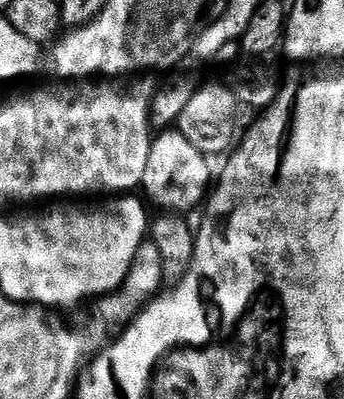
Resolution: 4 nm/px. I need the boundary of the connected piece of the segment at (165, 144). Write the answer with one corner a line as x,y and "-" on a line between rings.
177,129
160,132
153,140
145,172
142,176
142,190
148,197
167,213
186,214
206,196
209,181
209,169
206,166
206,154
198,152
193,143
189,143

